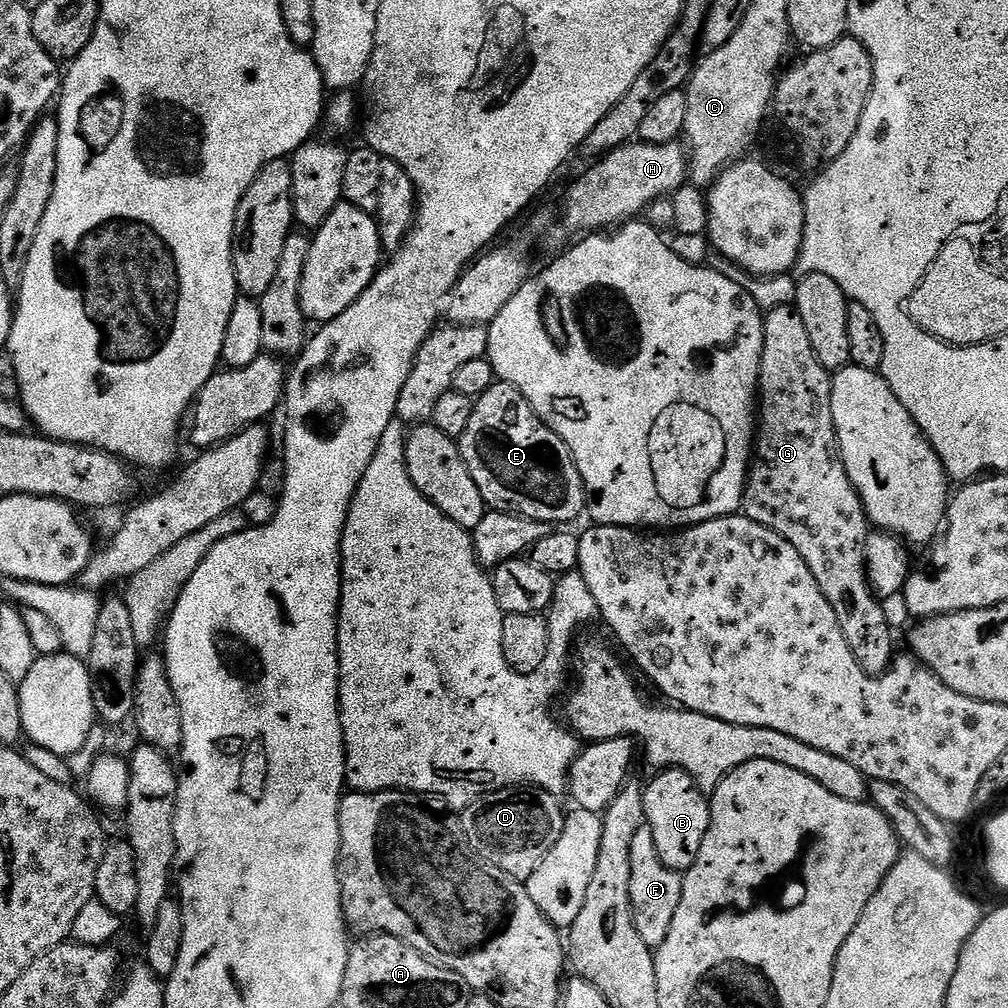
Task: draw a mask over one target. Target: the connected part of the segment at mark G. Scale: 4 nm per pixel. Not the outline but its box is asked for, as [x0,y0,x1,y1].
[742,305,897,677]

